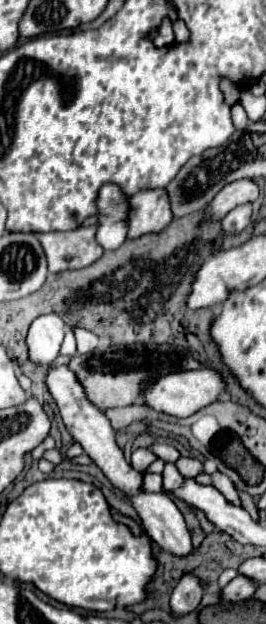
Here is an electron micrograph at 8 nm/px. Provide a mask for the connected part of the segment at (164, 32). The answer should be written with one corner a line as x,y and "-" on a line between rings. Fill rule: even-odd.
164,23
162,29
160,29
160,33
154,37
154,45
156,45
156,47
170,45
170,41
174,41
174,35
172,35
172,31
170,31
168,27
170,27
170,23

